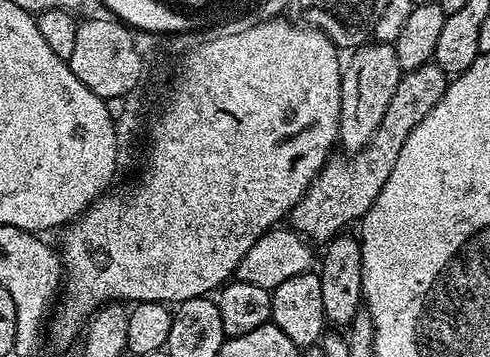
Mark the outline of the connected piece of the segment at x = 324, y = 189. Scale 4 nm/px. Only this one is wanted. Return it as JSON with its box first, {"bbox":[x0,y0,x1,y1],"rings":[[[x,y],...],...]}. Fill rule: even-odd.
{"bbox":[289,60,448,244],"rings":[[[432,60],[420,68],[405,71],[370,142],[349,156],[334,156],[325,162],[306,194],[290,209],[289,225],[311,243],[325,244],[343,233],[349,227],[346,226],[349,222],[361,220],[368,208],[372,208],[376,196],[380,196],[380,188],[388,184],[388,176],[392,176],[392,168],[400,156],[400,148],[404,148],[404,140],[408,140],[412,128],[416,128],[416,124],[420,124],[420,120],[424,120],[424,116],[436,108],[447,85],[448,76]]]}

